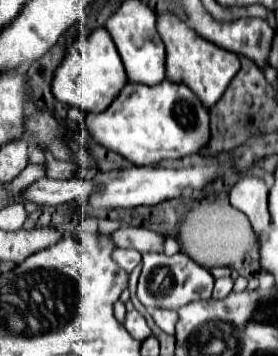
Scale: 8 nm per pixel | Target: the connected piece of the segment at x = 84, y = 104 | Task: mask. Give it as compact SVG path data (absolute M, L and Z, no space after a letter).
M95 28L91 34L81 34L77 42L69 46L67 56L53 78L53 96L63 104L97 114L105 112L113 104L127 82L127 72L109 32L105 28Z

